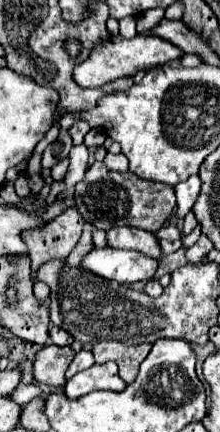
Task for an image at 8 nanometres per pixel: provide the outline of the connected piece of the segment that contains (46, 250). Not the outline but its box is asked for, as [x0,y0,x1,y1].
[21,208,83,282]

